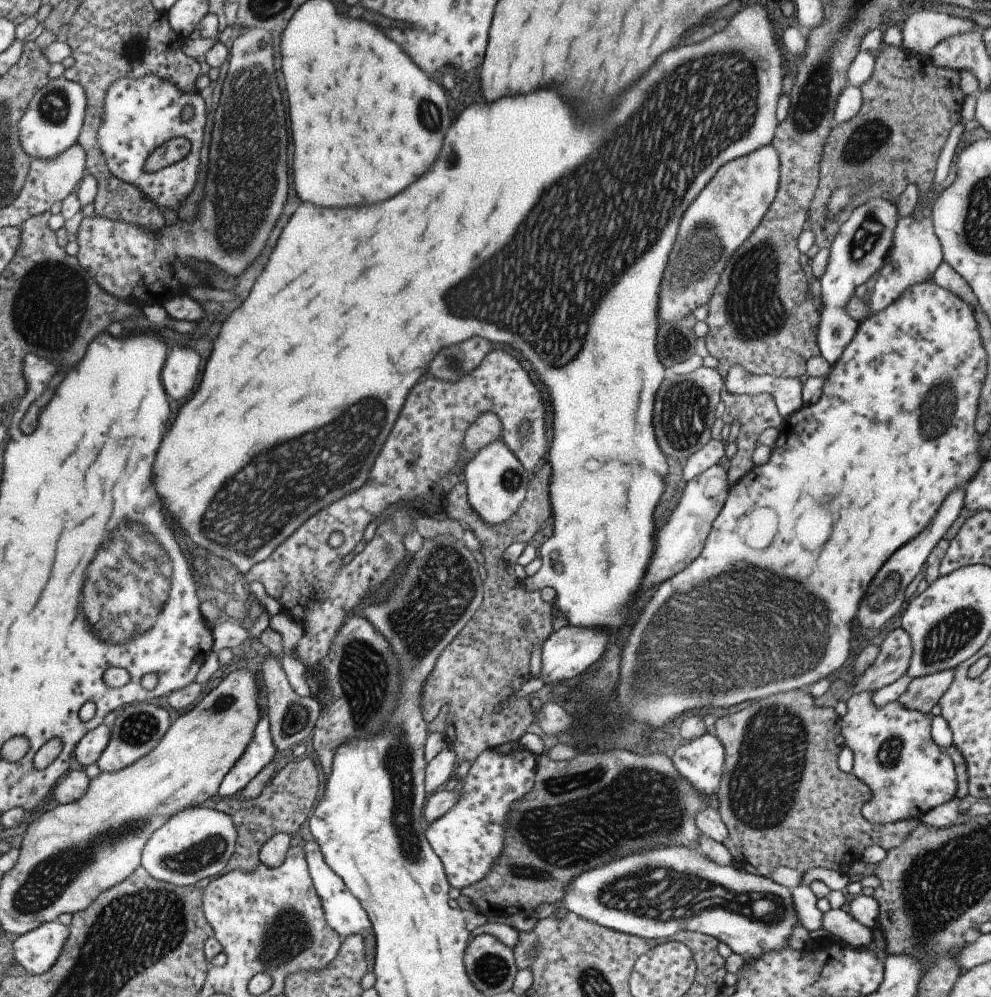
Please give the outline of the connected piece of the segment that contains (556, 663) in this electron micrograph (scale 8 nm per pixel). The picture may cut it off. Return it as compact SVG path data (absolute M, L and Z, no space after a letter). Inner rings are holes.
M561 626L552 632L544 641L540 648L541 669L539 678L543 682L555 685L562 680L571 680L573 676L589 671L590 667L599 660L601 652L605 650L609 640L607 630L599 628L577 628L577 626Z

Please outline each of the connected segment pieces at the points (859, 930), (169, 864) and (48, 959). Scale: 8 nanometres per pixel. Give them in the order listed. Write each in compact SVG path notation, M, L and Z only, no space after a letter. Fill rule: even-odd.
M829 909L822 914L822 928L852 949L868 947L872 941L872 932L863 923L841 909Z
M191 807L174 814L150 838L143 852L143 866L157 880L178 887L191 886L223 874L234 857L237 844L238 826L230 814L216 808Z
M51 921L13 942L15 960L31 975L44 975L57 964L70 937L70 925Z

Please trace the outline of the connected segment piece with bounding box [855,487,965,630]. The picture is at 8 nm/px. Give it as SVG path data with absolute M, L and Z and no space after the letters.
M963 487L956 488L947 494L939 505L937 512L931 518L930 524L925 526L919 534L916 534L915 538L909 540L903 548L895 550L895 554L892 554L891 558L881 565L881 568L871 579L869 588L863 593L861 602L858 604L855 617L857 617L863 628L867 628L867 630L879 630L879 628L886 626L885 622L889 618L893 618L895 613L898 612L897 610L903 606L903 603L907 599L903 596L907 584L915 578L915 574L919 572L919 568L923 566L923 562L926 561L931 549L935 546L936 542L939 542L948 526L951 526L951 523L959 517L959 510L964 506L964 494L965 489Z

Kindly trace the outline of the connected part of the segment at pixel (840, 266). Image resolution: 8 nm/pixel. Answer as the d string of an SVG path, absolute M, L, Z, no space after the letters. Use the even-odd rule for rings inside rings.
M873 198L865 204L855 206L847 220L835 232L836 235L828 248L827 264L817 280L820 287L820 308L816 324L816 345L819 355L830 366L851 342L859 323L849 317L845 304L853 296L853 290L881 268L898 218L895 204L883 198Z

